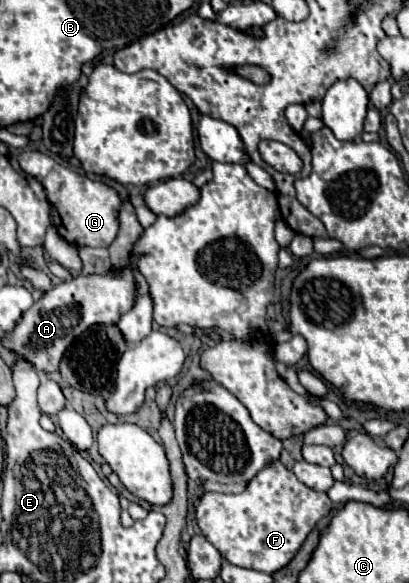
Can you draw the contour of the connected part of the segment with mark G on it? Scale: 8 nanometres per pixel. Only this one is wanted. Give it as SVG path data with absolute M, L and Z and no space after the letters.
M22 151L18 155L18 163L22 171L36 177L46 189L46 197L52 207L52 225L68 243L78 247L108 247L114 241L118 233L118 211L122 207L122 199L110 185L92 181L40 151Z

